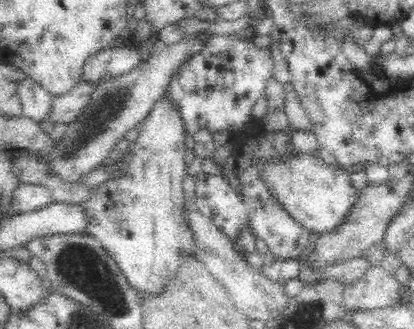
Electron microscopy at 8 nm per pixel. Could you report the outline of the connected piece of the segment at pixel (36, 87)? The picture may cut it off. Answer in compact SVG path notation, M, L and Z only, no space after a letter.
M31 78L16 81L17 95L22 107L22 115L33 121L41 121L48 114L52 95L39 82Z

